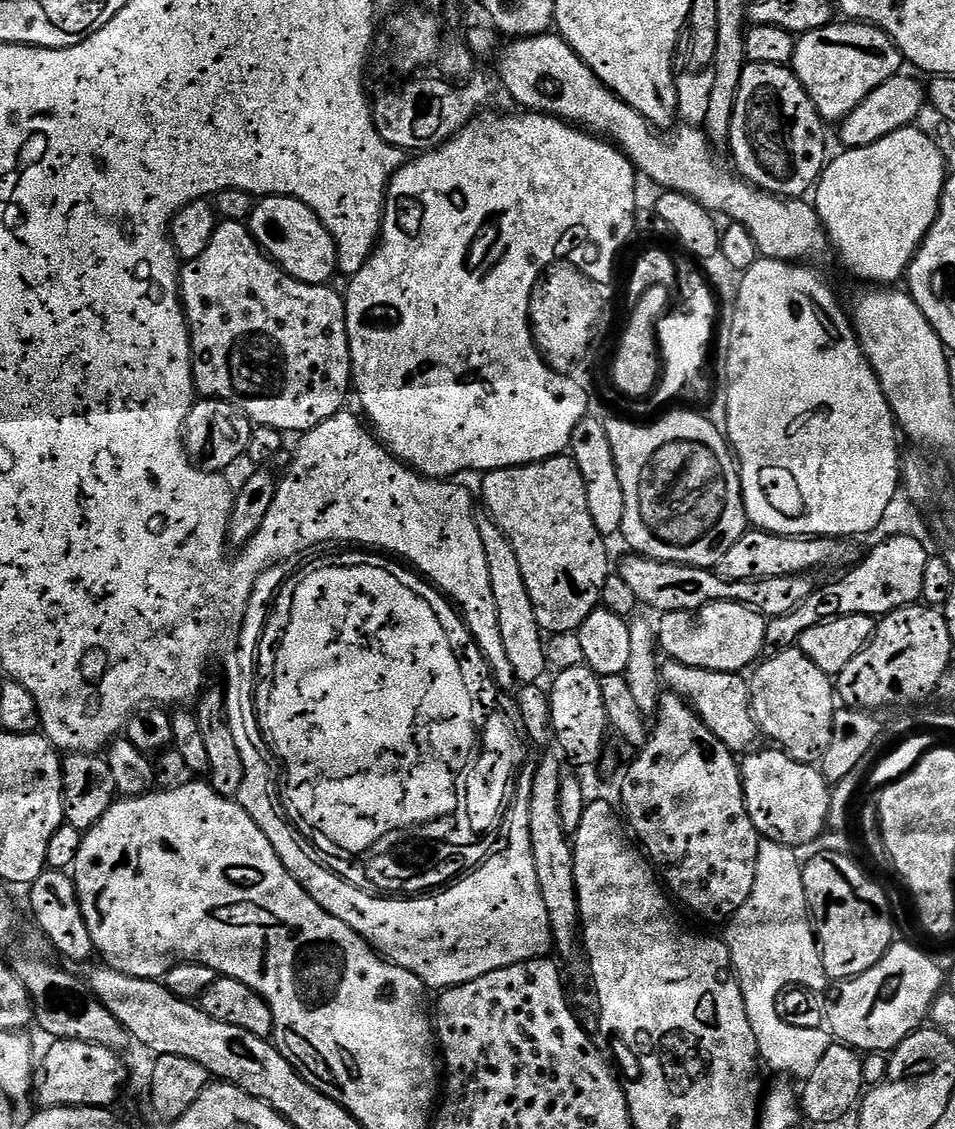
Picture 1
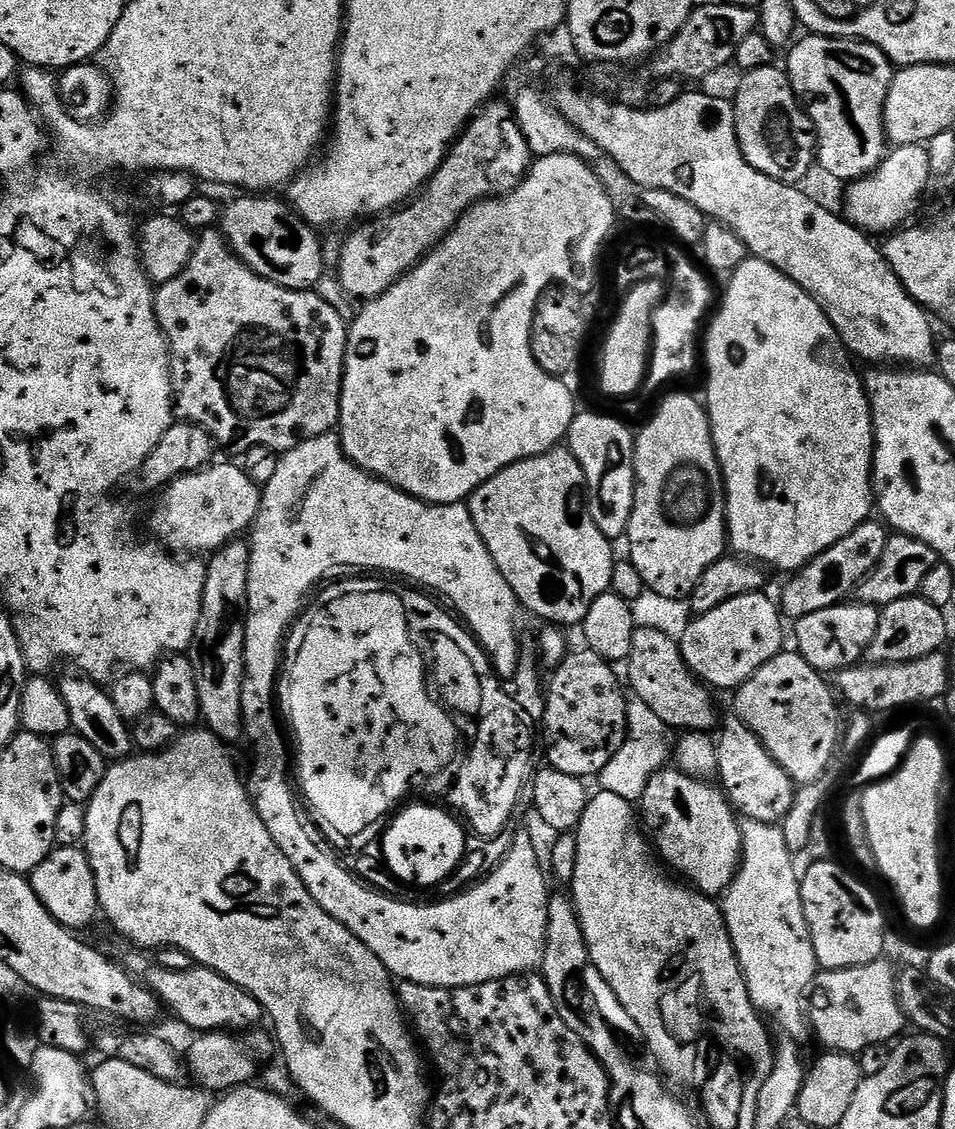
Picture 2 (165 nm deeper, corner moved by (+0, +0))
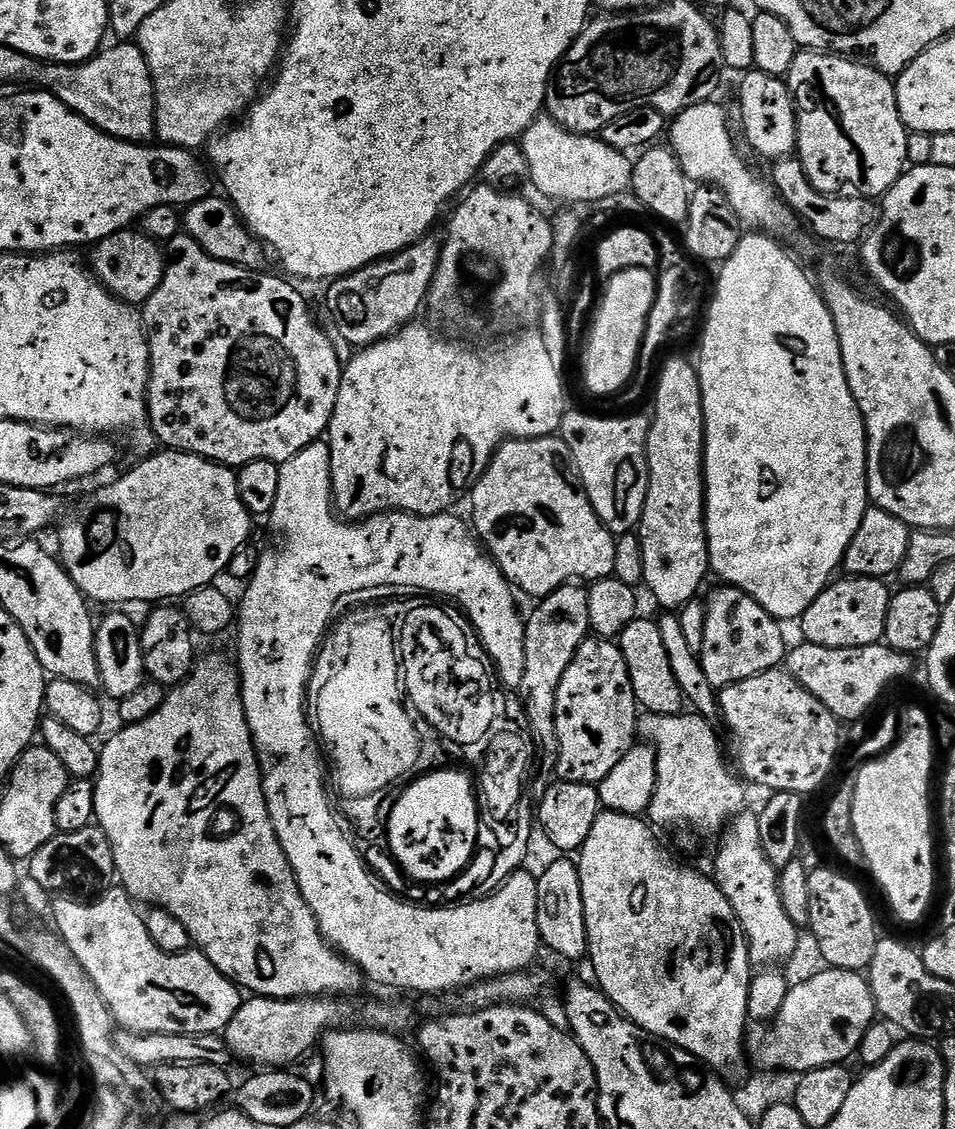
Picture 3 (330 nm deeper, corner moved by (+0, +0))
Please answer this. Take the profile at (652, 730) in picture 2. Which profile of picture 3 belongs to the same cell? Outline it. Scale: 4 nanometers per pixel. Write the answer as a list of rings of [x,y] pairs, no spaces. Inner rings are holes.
[[[644,712],[639,717],[639,739],[651,744],[655,750],[658,770],[654,798],[646,816],[653,825],[689,824],[704,832],[720,834],[745,811],[745,785],[737,779],[731,767],[728,769],[724,765],[720,740],[712,729],[713,721],[699,714],[688,715],[663,716]]]

